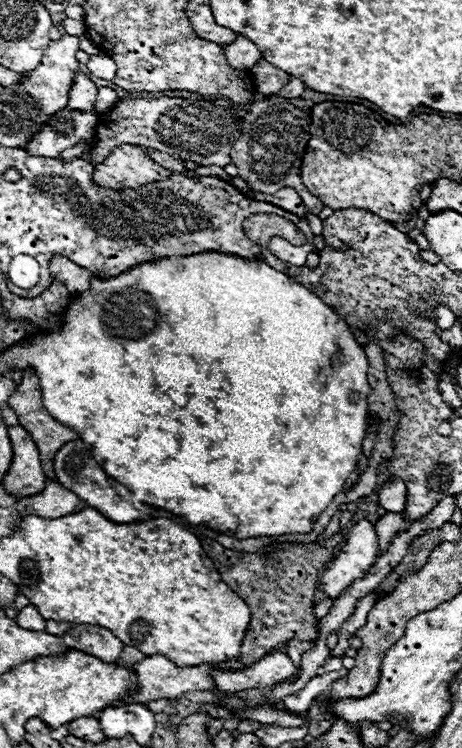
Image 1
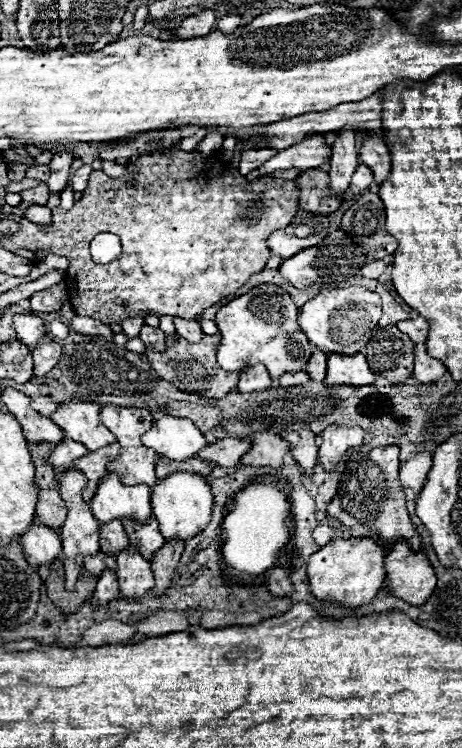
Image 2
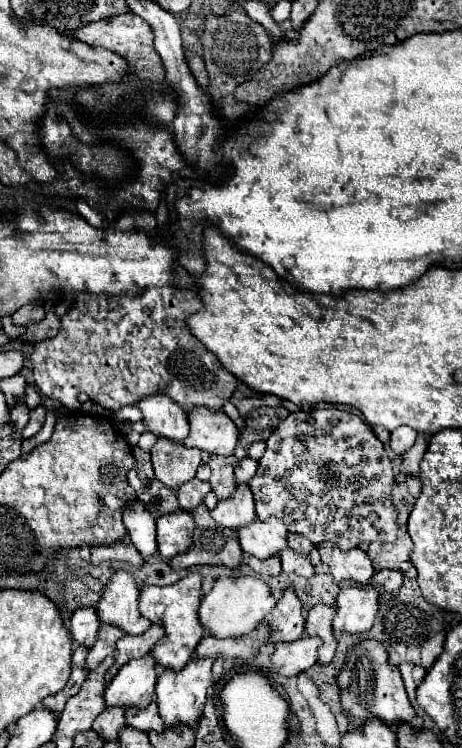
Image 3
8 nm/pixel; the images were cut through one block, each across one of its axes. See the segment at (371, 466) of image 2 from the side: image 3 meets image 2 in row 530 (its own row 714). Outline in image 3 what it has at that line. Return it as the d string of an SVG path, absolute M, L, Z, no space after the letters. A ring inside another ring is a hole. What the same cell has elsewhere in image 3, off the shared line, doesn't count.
M362 640L350 650L346 664L338 676L338 686L342 690L342 706L348 720L352 722L352 728L360 728L366 720L370 720L370 716L380 718L384 724L390 726L400 722L408 722L412 726L422 724L422 718L414 712L406 696L400 670L388 664L388 652L382 648L382 644L378 644L378 640Z

